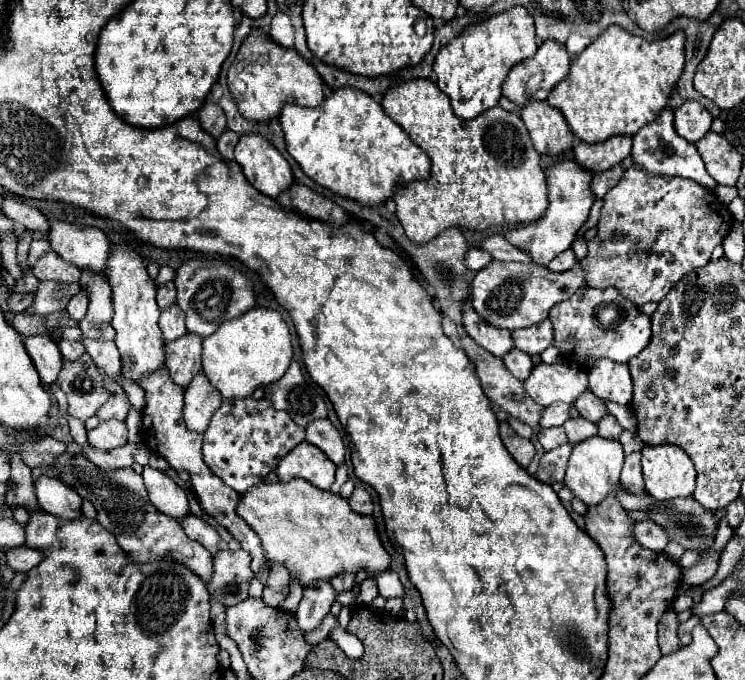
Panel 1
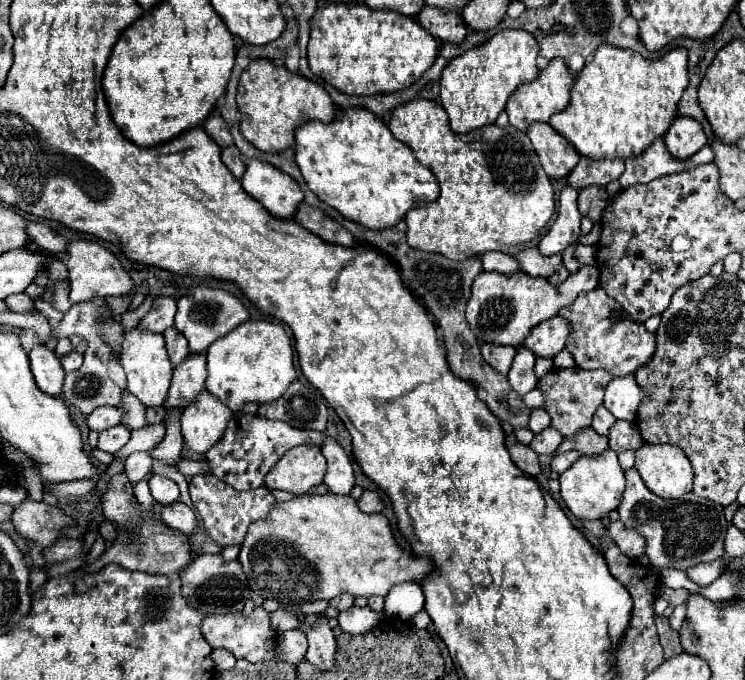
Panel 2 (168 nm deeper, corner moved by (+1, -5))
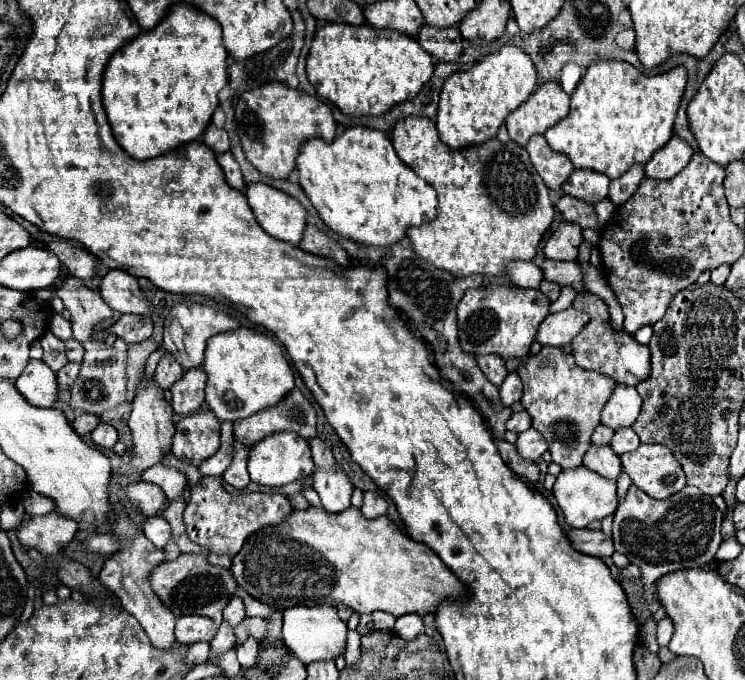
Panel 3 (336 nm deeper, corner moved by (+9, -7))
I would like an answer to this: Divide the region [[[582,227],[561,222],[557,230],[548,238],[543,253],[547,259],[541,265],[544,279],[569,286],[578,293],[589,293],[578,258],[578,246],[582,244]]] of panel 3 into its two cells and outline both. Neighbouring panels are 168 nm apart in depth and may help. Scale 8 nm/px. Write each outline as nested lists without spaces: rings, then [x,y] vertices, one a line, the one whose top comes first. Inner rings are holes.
[[[562,221],[544,246],[543,253],[547,259],[562,262],[577,261],[578,246],[584,240],[582,231],[582,227]]]
[[[545,259],[541,265],[544,273],[544,279],[560,285],[560,287],[569,286],[578,293],[589,293],[585,285],[582,267],[578,261],[562,262]]]

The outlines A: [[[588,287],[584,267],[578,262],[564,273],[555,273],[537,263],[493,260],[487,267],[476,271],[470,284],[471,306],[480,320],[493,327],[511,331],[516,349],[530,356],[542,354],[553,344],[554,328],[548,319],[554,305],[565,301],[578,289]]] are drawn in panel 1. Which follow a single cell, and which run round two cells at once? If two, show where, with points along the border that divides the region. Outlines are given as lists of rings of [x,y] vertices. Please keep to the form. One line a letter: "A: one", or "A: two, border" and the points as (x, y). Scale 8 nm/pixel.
A: two, border (547, 317), (545, 320), (530, 326), (515, 328), (511, 332)

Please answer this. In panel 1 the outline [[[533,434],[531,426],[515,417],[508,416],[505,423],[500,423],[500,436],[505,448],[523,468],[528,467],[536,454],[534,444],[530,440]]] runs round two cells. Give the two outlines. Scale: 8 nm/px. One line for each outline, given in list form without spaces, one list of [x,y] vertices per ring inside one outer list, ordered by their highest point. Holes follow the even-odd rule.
[[[508,416],[506,422],[509,423],[510,427],[515,430],[515,433],[517,433],[519,437],[530,439],[534,434],[531,426],[524,424],[523,422],[519,421],[519,419],[515,419],[515,417]]]
[[[500,423],[500,436],[508,453],[513,456],[517,464],[527,468],[536,454],[534,444],[530,439],[519,437],[509,423]]]

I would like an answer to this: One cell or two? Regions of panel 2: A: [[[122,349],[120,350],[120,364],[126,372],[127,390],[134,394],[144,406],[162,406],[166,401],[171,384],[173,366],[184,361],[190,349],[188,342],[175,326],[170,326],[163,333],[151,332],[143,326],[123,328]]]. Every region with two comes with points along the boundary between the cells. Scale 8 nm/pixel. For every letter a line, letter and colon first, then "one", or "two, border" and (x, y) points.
A: two, border (163, 333), (167, 356), (173, 365)

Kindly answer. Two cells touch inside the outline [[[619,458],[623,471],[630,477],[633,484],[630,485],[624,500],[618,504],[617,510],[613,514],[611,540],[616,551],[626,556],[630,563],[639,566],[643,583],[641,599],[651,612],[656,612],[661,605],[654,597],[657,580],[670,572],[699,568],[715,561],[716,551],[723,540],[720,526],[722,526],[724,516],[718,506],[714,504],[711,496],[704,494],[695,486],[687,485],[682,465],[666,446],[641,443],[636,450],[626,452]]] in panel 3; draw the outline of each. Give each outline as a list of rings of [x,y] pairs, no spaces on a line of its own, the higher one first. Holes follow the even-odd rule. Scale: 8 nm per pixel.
[[[641,443],[636,450],[626,452],[619,458],[621,459],[623,471],[630,477],[632,483],[651,498],[663,500],[667,496],[677,494],[687,486],[682,465],[669,448],[662,444]]]
[[[634,483],[613,514],[614,549],[639,566],[642,572],[641,599],[645,606],[656,612],[660,602],[654,597],[657,580],[670,572],[699,568],[715,561],[716,551],[722,543],[720,529],[724,516],[708,494],[692,485],[666,499],[657,500],[642,492]]]

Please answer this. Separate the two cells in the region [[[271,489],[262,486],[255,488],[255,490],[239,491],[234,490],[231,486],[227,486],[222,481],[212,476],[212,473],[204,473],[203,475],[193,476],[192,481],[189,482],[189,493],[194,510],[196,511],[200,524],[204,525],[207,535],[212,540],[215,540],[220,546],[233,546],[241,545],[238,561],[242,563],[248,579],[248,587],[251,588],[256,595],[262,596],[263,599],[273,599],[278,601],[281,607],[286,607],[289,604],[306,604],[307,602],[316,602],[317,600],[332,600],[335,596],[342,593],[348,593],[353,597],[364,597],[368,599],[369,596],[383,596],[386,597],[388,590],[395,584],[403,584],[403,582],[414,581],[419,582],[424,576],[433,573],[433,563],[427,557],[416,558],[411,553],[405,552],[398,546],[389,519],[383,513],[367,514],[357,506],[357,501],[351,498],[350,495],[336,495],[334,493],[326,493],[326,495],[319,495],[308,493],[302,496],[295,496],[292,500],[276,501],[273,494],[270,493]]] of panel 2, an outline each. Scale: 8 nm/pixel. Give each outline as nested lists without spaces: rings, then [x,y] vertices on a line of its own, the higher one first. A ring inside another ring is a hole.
[[[212,473],[193,476],[189,482],[189,493],[200,524],[204,525],[207,535],[220,546],[242,545],[248,526],[259,518],[266,517],[276,504],[271,489],[262,486],[255,490],[239,491],[227,486],[212,476]]]
[[[308,493],[302,496],[295,496],[292,500],[276,501],[275,506],[272,507],[268,515],[259,518],[248,526],[245,538],[241,545],[238,561],[242,563],[248,579],[248,587],[251,588],[256,595],[262,596],[263,599],[273,599],[278,601],[281,607],[286,607],[289,604],[306,604],[307,602],[316,602],[317,600],[332,600],[335,596],[342,593],[348,593],[353,597],[364,597],[368,599],[369,596],[383,596],[386,597],[388,590],[395,584],[403,584],[403,582],[414,581],[419,582],[424,576],[433,573],[433,563],[427,557],[416,558],[411,553],[405,552],[398,546],[389,519],[383,513],[367,514],[357,506],[357,501],[351,498],[350,495],[336,495],[334,493],[326,493],[326,495],[319,495]]]

